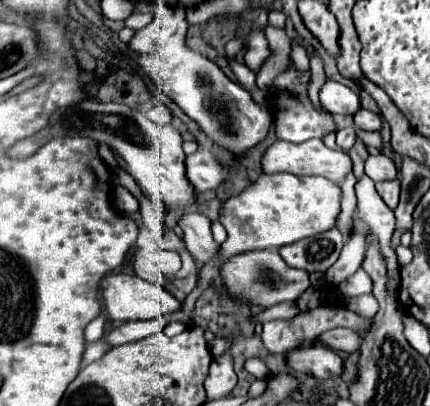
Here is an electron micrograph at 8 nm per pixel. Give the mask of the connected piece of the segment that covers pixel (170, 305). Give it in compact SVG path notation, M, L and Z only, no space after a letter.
M111 273L101 281L101 297L105 309L111 319L115 321L133 321L133 319L155 319L179 309L179 301L159 285L139 279L137 275L125 273Z

